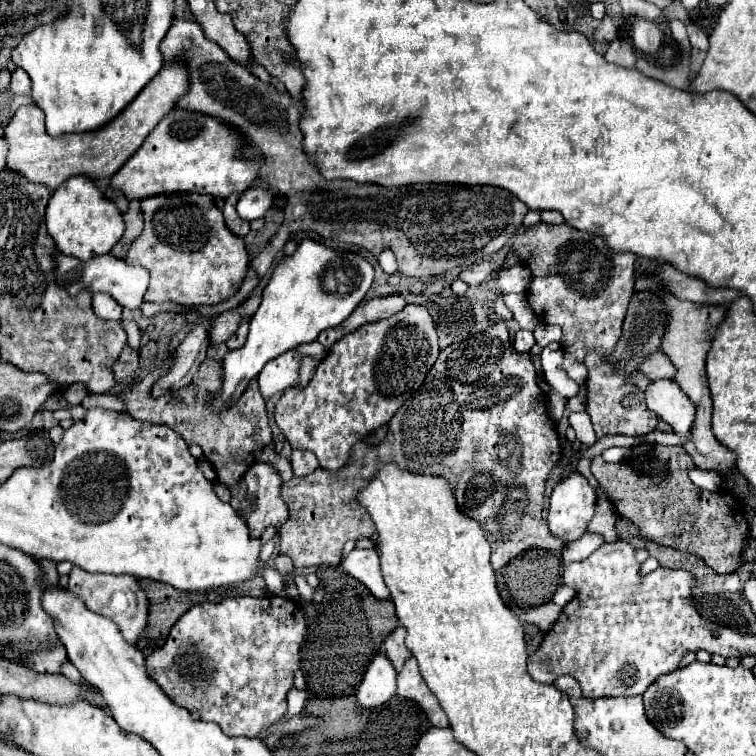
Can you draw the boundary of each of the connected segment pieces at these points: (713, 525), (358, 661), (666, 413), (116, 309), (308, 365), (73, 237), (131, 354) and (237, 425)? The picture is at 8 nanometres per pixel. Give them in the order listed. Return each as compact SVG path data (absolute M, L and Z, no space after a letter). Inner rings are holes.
M654 445L653 448L656 458L664 462L668 470L666 480L658 486L654 486L648 476L636 474L630 468L630 462L608 464L602 460L602 456L592 460L592 474L606 490L616 512L634 522L640 536L646 540L694 552L720 574L738 570L750 532L740 504L726 492L708 492L690 482L688 472L696 467L682 445Z
M320 566L318 568L318 578L320 578L320 588L324 592L322 602L306 602L300 600L300 608L304 612L304 618L308 622L308 632L304 646L300 650L300 668L306 676L306 692L308 698L344 698L342 690L342 672L364 672L370 664L370 660L378 654L384 638L396 628L398 618L394 612L392 600L376 600L374 596L368 594L368 588L364 588L358 580L348 576L342 568L338 566Z
M652 380L646 388L646 404L658 418L668 422L676 434L690 434L696 408L672 380Z
M96 292L92 296L92 304L94 304L94 312L104 320L120 320L122 318L122 306L108 294Z
M306 356L306 360L302 360L302 380L298 386L306 386L310 382L310 378L314 376L312 372L316 370L316 364L320 364L320 360L310 358L310 356Z
M82 176L66 180L66 184L62 184L62 188L50 196L46 206L46 226L56 242L56 248L62 254L74 256L78 260L90 260L92 256L108 254L124 234L124 220L118 208L106 200L102 192L90 184L90 180L82 180Z
M126 344L126 348L122 350L120 358L116 360L116 364L112 368L114 376L116 376L116 380L124 380L124 378L132 376L136 368L138 368L138 352Z
M164 360L164 364L160 368L156 368L152 374L140 378L138 382L130 384L124 388L124 392L120 392L128 414L132 418L138 420L146 420L150 424L164 424L168 428L172 428L174 432L178 432L186 444L198 444L204 450L204 458L214 466L218 480L228 486L234 488L242 476L246 474L246 470L256 462L258 452L272 442L272 432L268 426L268 414L266 414L266 404L258 392L258 382L252 380L250 388L246 388L246 392L242 394L242 400L238 400L238 404L222 410L222 412L210 412L206 406L208 394L218 394L220 386L222 386L222 368L220 368L220 360L204 360L198 374L194 376L194 380L174 392L168 392L166 396L160 398L152 398L150 390L152 384L156 382L156 378L166 372L168 368L168 360Z

